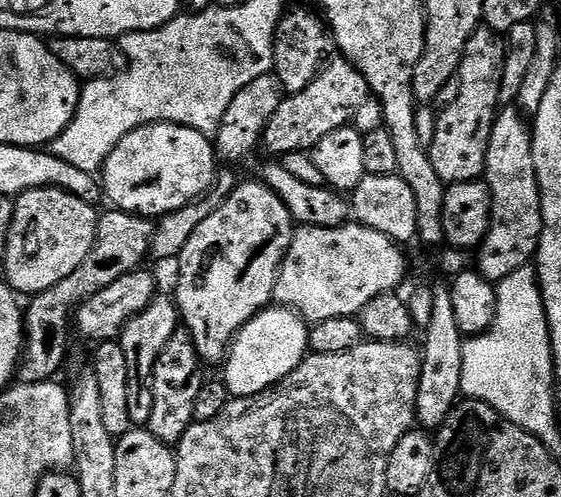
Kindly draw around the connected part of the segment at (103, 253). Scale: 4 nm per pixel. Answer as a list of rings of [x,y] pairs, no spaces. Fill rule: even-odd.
[[[109,210],[98,217],[98,229],[88,258],[64,282],[56,282],[48,290],[38,293],[24,308],[24,343],[16,373],[24,384],[35,384],[57,377],[58,367],[66,360],[66,339],[70,332],[66,329],[66,319],[71,319],[72,310],[89,300],[101,290],[112,286],[116,278],[132,274],[143,267],[150,256],[150,240],[154,237],[155,225],[147,217],[132,212]]]

